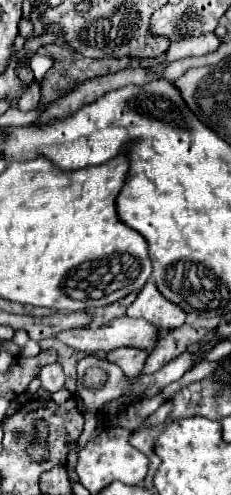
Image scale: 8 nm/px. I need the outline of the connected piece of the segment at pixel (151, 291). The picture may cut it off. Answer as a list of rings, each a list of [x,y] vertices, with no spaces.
[[[148,280],[146,286],[140,290],[136,300],[128,308],[128,316],[148,320],[148,322],[152,322],[154,326],[158,326],[162,330],[164,328],[178,328],[186,320],[184,310],[178,308],[176,304],[172,304],[170,300],[166,300],[158,292],[154,280]]]

